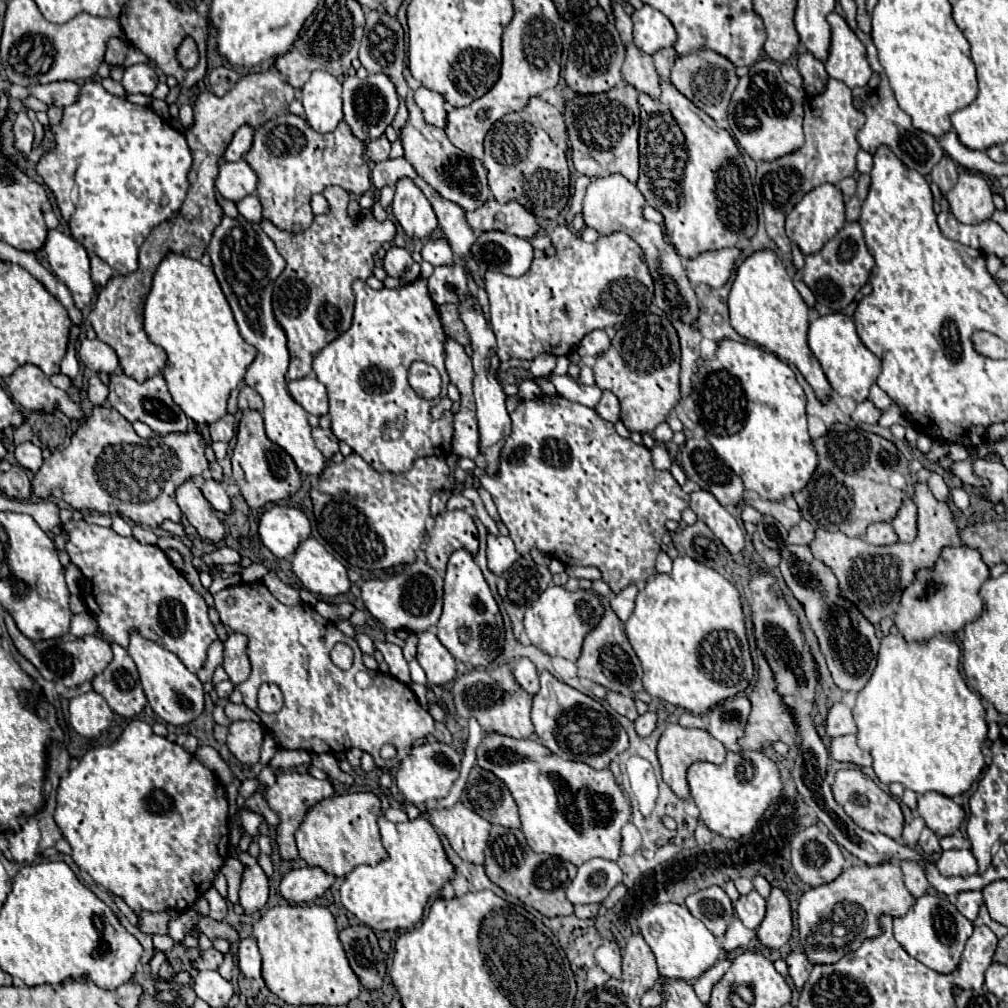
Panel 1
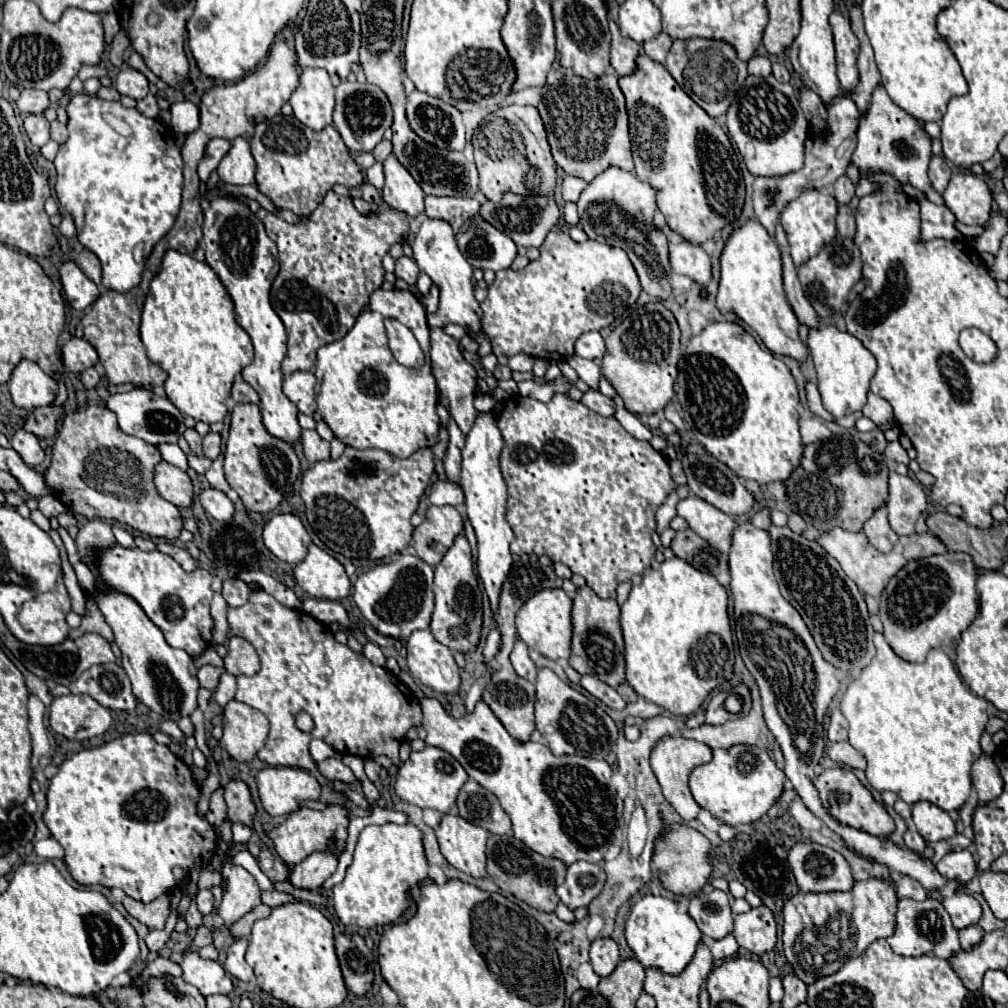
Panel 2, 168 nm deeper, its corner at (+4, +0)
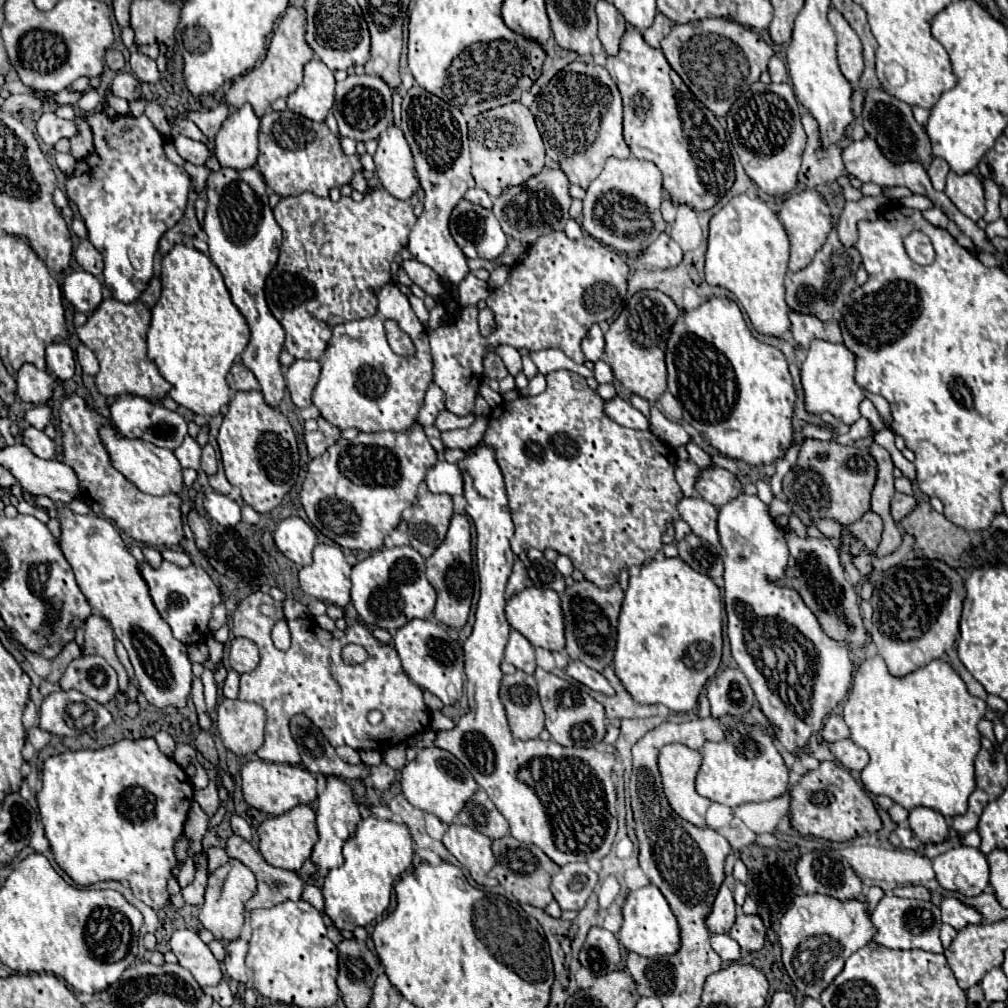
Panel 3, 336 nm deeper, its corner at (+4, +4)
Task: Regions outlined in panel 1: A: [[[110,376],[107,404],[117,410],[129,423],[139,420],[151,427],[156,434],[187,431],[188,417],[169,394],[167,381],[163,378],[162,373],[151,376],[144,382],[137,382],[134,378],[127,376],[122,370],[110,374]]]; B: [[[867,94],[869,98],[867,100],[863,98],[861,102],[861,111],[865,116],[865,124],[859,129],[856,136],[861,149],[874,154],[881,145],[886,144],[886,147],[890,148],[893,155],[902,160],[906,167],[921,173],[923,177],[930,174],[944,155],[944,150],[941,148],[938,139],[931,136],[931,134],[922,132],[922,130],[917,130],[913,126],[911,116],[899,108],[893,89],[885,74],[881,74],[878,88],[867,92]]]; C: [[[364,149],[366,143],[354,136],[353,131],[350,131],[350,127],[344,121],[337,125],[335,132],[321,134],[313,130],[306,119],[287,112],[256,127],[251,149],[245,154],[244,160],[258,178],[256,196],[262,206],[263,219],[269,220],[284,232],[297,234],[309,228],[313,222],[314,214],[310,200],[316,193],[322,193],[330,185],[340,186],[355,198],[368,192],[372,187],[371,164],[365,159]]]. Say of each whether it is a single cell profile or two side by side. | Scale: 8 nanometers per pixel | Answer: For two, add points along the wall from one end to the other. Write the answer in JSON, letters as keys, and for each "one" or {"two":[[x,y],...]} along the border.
{"A":"one","B":"one","C":"one"}

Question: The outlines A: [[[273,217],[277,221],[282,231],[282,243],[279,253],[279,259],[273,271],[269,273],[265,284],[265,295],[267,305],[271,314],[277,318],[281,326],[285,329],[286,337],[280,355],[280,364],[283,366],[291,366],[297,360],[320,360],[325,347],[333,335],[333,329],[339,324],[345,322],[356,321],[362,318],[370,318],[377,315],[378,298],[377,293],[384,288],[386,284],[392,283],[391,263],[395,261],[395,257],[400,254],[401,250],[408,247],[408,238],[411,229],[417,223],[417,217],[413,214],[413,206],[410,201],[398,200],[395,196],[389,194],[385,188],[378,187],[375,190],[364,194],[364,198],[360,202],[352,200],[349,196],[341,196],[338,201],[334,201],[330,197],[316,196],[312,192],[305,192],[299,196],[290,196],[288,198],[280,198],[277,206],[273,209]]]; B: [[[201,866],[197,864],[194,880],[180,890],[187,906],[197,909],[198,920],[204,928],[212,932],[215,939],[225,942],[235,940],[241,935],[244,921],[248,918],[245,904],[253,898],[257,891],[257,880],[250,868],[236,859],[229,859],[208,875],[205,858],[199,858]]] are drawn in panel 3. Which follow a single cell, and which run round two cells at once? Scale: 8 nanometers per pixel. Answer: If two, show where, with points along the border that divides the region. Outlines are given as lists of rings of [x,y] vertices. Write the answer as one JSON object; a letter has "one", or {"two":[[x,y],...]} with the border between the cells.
{"A":"one","B":{"two":[[208,875],[204,902],[196,908]]}}

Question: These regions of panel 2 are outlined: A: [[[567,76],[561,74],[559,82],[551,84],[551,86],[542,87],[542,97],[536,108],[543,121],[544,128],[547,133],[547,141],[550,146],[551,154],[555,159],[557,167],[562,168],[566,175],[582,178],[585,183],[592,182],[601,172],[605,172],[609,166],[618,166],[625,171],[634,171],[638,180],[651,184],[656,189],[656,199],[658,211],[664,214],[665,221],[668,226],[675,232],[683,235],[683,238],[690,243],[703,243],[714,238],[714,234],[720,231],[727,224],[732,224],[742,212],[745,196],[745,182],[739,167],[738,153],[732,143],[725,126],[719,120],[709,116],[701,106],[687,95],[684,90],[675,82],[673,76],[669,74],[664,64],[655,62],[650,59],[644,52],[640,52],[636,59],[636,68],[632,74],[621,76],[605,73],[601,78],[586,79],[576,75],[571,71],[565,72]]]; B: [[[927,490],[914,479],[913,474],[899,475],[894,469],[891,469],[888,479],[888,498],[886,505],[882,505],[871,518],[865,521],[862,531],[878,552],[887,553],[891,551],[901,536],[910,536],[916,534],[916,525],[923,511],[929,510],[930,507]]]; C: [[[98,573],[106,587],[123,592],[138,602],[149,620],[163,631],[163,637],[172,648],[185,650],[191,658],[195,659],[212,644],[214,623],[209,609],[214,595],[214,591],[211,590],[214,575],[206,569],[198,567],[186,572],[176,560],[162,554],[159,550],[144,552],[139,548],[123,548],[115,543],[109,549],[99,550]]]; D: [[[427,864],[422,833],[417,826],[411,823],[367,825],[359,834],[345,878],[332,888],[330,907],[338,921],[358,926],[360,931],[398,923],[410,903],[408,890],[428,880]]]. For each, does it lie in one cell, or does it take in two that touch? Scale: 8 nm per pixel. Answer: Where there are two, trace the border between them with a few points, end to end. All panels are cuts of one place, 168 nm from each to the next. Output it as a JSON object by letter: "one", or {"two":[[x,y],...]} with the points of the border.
{"A":{"two":[[617,75],[618,87],[625,100],[634,170]]},"B":{"two":[[886,505],[887,521],[899,537]]},"C":"one","D":"one"}

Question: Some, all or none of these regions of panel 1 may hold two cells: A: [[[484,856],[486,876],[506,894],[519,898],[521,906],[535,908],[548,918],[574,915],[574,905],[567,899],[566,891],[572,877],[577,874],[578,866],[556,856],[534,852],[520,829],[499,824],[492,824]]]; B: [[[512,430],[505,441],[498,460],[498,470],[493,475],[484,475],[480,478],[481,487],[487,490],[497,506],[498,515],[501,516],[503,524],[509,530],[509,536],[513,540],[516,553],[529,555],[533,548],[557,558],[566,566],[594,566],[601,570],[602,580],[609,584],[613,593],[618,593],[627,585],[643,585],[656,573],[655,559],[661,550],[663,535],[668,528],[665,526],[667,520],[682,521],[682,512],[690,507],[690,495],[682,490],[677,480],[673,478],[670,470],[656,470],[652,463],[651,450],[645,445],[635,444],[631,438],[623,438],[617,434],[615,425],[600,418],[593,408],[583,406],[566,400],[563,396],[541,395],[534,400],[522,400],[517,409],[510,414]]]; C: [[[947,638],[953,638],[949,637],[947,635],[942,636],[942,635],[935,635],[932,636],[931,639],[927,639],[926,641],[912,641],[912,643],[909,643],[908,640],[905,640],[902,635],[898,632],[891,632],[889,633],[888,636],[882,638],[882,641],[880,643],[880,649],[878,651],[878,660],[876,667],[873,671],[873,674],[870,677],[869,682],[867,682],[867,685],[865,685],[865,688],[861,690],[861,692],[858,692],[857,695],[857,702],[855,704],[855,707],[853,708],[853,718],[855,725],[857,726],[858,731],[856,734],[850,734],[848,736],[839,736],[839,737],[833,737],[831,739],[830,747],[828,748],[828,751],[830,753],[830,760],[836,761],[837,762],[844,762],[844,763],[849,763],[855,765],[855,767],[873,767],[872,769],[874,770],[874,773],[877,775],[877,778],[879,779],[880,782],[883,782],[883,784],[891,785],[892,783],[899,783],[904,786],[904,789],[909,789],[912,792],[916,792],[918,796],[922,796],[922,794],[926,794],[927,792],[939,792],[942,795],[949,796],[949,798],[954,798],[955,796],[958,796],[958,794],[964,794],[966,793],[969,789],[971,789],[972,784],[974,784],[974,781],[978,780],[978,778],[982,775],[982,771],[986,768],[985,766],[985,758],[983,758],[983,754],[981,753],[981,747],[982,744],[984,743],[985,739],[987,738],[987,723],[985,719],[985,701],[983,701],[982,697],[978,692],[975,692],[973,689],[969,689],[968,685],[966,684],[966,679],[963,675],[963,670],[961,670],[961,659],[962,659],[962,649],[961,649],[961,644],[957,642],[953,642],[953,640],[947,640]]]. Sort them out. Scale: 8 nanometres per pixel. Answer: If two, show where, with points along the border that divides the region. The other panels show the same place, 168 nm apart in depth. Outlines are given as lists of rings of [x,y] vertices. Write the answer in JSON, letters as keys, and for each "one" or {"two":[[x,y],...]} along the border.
{"A":"one","B":"one","C":{"two":[[856,734],[857,744],[868,752],[872,765]]}}

